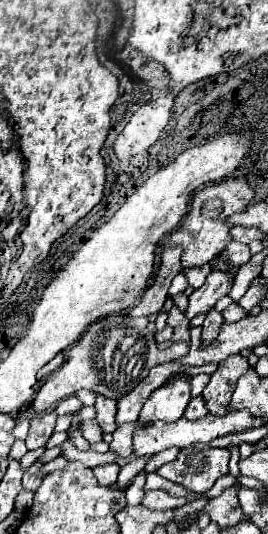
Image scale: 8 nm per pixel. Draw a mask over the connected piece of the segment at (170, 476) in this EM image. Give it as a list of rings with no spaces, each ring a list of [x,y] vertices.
[[[188,446],[180,450],[174,462],[160,466],[156,472],[186,490],[202,494],[208,492],[220,476],[228,474],[228,460],[230,452],[226,448]]]

